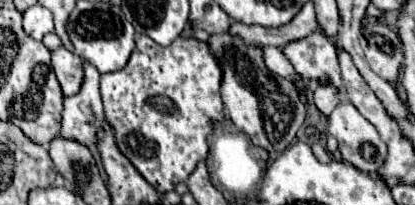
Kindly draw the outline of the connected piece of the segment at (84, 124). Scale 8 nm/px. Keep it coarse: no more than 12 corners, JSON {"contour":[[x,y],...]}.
{"contour":[[83,61],[65,99],[61,137],[95,147],[103,121],[99,71]]}

